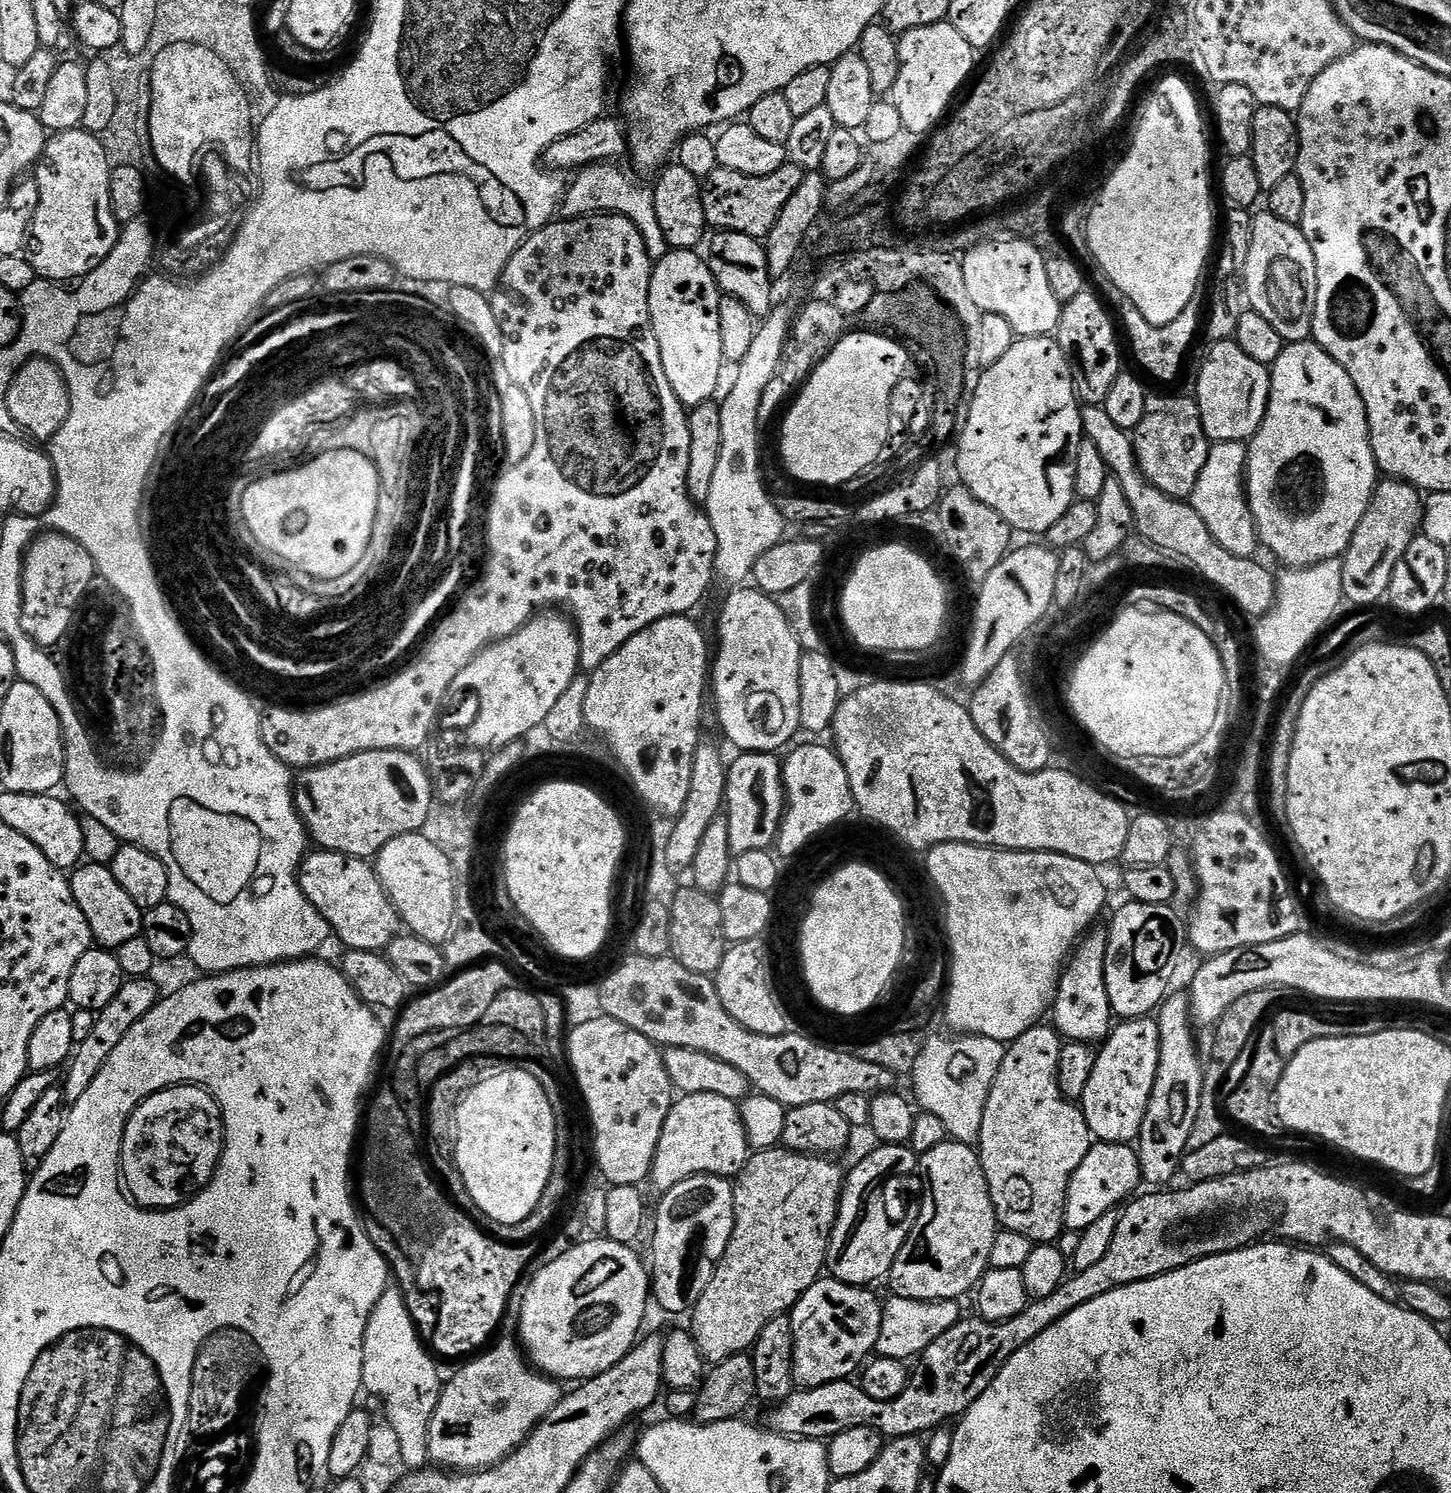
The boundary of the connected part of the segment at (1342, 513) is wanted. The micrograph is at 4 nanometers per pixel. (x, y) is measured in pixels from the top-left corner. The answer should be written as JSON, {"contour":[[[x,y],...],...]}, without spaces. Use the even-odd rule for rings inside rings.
{"contour":[[[1301,342],[1299,344],[1288,344],[1282,350],[1282,354],[1271,365],[1272,389],[1268,399],[1266,418],[1262,426],[1252,435],[1248,444],[1248,467],[1246,469],[1246,493],[1248,495],[1248,506],[1252,511],[1252,517],[1256,523],[1256,534],[1261,545],[1264,544],[1284,563],[1288,568],[1308,568],[1311,564],[1321,564],[1327,560],[1335,560],[1343,557],[1344,552],[1350,546],[1354,538],[1354,530],[1358,530],[1358,522],[1362,522],[1362,514],[1366,514],[1368,503],[1372,497],[1372,491],[1378,483],[1378,469],[1374,450],[1368,433],[1368,419],[1366,418],[1366,406],[1346,370],[1330,358],[1325,348],[1315,342]]]}

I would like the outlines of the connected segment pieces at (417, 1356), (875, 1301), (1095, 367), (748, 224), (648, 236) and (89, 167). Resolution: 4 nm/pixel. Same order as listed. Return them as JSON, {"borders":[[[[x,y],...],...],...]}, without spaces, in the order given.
{"borders":[[[[390,1286],[382,1298],[378,1298],[378,1306],[374,1306],[374,1314],[370,1314],[366,1326],[362,1350],[362,1388],[365,1393],[377,1396],[384,1403],[384,1412],[388,1415],[386,1424],[398,1438],[400,1456],[408,1470],[419,1470],[429,1463],[430,1418],[434,1418],[442,1387],[435,1362],[425,1341],[416,1333],[404,1293],[399,1287]]],[[[835,1278],[816,1280],[790,1313],[794,1334],[793,1381],[807,1390],[855,1377],[861,1365],[876,1351],[883,1314],[881,1298],[867,1287],[843,1284]]],[[[1092,290],[1078,294],[1078,298],[1073,298],[1061,307],[1060,321],[1054,333],[1054,339],[1062,346],[1062,354],[1066,354],[1068,359],[1072,381],[1076,387],[1076,398],[1081,405],[1103,404],[1106,394],[1110,394],[1110,386],[1114,386],[1122,371],[1120,344],[1116,341],[1118,328],[1114,323],[1113,313],[1106,307],[1105,301],[1101,300]]],[[[791,162],[784,164],[782,170],[774,170],[774,174],[765,176],[738,174],[734,170],[716,168],[714,174],[707,176],[700,186],[704,223],[712,230],[737,232],[763,241],[770,230],[774,230],[778,214],[782,214],[786,202],[794,198],[794,190],[802,186],[805,175],[805,169]]],[[[597,162],[581,169],[561,199],[560,214],[563,219],[576,219],[580,216],[595,214],[615,214],[628,217],[643,234],[647,244],[648,256],[655,262],[662,259],[670,250],[658,223],[658,214],[654,207],[654,190],[642,184],[636,184],[617,163]]],[[[83,128],[57,132],[47,141],[40,163],[34,169],[38,190],[38,214],[34,214],[32,234],[28,238],[26,257],[36,271],[37,277],[49,282],[79,282],[102,266],[120,240],[121,221],[112,213],[110,178],[112,168],[107,164],[106,150],[101,137]]]]}

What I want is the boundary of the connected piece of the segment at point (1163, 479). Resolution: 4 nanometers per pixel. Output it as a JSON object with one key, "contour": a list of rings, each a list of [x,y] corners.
{"contour":[[[1149,395],[1146,402],[1146,414],[1142,414],[1142,422],[1134,430],[1132,445],[1136,447],[1136,460],[1140,464],[1142,474],[1162,494],[1173,496],[1176,500],[1187,501],[1198,482],[1198,474],[1202,474],[1202,466],[1206,466],[1210,441],[1204,433],[1200,411],[1195,399],[1188,396],[1156,396]]]}

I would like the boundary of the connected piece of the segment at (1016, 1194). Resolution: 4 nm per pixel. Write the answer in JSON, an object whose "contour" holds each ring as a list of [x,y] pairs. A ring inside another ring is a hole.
{"contour":[[[1037,1026],[1026,1030],[1018,1039],[1007,1045],[1002,1066],[998,1066],[986,1110],[982,1114],[978,1141],[980,1165],[990,1186],[990,1198],[994,1202],[999,1227],[1030,1238],[1033,1245],[1056,1244],[1061,1233],[1065,1231],[1066,1190],[1070,1186],[1074,1170],[1082,1166],[1082,1158],[1086,1158],[1094,1143],[1083,1111],[1062,1095],[1056,1082],[1062,1037],[1055,1027],[1044,1027]]]}

